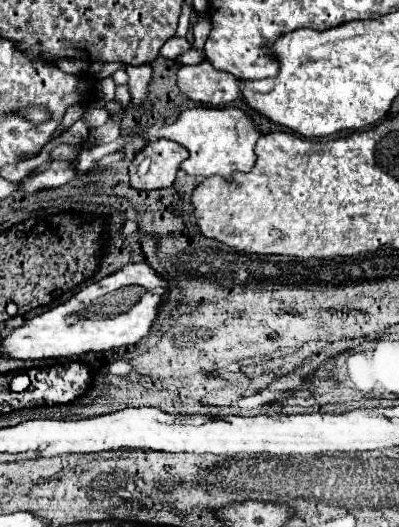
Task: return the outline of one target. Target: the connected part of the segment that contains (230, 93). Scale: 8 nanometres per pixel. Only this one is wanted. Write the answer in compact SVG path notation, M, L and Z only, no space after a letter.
M207 59L199 65L183 65L177 73L179 89L193 101L227 105L237 99L239 83L235 75L215 69Z

